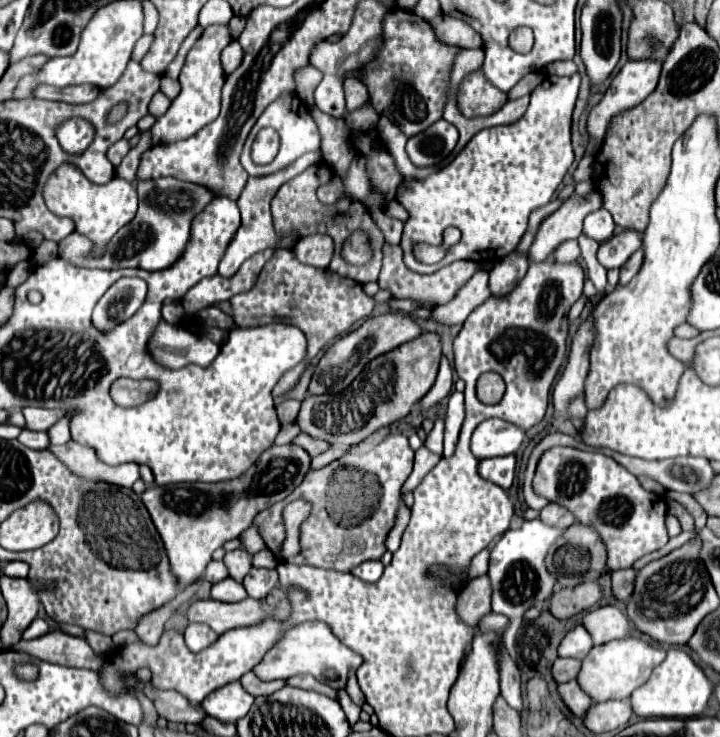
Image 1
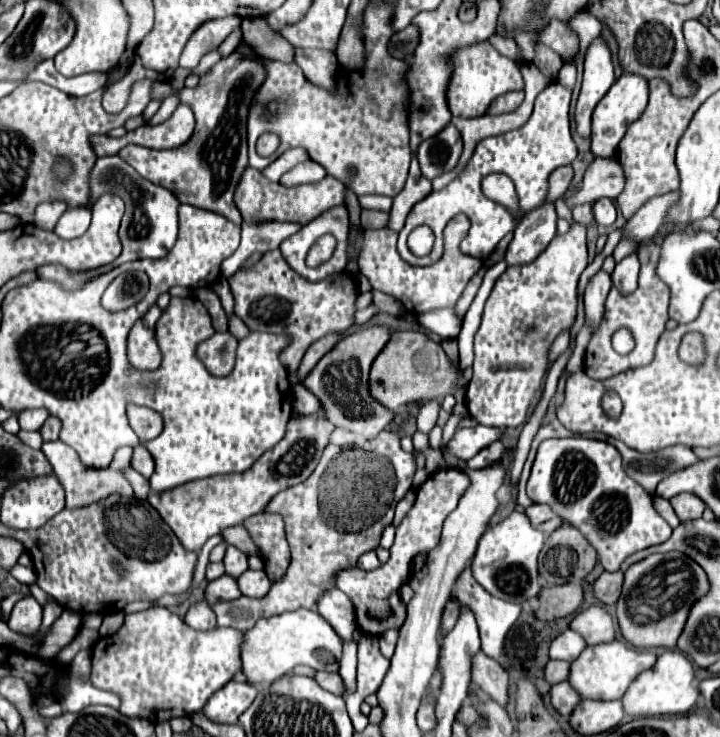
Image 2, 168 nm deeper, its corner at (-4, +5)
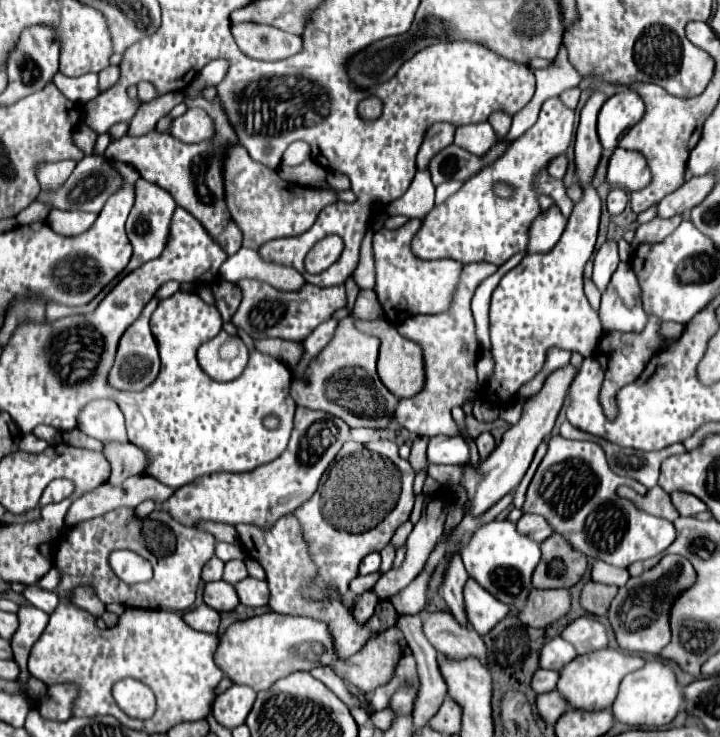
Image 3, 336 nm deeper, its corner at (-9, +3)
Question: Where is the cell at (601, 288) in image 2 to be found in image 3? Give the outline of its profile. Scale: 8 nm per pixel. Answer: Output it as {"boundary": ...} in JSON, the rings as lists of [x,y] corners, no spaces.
{"boundary":[[[605,241],[593,259],[593,283],[599,287],[599,291],[605,291],[605,287],[609,285],[609,279],[617,269],[617,263],[617,241]]]}

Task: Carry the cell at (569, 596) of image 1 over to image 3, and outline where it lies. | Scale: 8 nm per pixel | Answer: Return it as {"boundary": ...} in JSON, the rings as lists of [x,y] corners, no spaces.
{"boundary":[[[533,589],[527,597],[527,605],[517,613],[519,621],[527,627],[547,627],[563,617],[571,607],[567,589]]]}

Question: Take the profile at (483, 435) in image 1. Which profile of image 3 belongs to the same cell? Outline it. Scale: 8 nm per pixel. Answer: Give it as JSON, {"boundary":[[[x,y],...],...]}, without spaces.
{"boundary":[[[437,435],[429,439],[427,461],[437,465],[467,465],[469,463],[469,445],[461,435],[447,437]]]}

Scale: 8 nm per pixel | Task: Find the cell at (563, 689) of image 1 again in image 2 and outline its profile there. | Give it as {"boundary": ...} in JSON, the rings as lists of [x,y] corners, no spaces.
{"boundary":[[[562,681],[558,685],[552,687],[550,691],[550,697],[552,697],[552,705],[554,709],[564,715],[564,717],[570,717],[574,707],[580,703],[580,697],[578,697],[578,691],[568,683],[568,681]]]}

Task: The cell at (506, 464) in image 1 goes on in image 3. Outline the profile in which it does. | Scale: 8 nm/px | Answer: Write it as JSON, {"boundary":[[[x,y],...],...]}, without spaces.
{"boundary":[[[481,433],[481,435],[475,439],[475,443],[477,443],[477,449],[479,449],[481,459],[487,459],[487,455],[495,449],[495,439],[493,439],[491,433]]]}

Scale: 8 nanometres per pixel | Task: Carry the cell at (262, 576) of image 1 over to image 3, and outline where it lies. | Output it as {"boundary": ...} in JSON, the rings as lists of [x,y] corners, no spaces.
{"boundary":[[[247,577],[235,585],[239,601],[247,607],[263,607],[269,601],[269,587],[265,581]]]}

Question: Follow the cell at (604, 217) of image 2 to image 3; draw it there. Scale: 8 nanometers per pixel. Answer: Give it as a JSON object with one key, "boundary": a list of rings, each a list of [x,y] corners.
{"boundary":[[[611,189],[609,197],[607,197],[607,209],[609,209],[609,213],[611,215],[619,215],[625,209],[627,201],[629,201],[629,195],[627,195],[625,189]]]}

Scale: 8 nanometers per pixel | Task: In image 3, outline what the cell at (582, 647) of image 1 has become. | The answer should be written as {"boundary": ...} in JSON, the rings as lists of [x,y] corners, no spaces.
{"boundary":[[[555,637],[543,647],[543,653],[539,655],[539,669],[561,671],[575,657],[577,657],[575,649],[567,645],[567,641],[563,641],[561,637]]]}

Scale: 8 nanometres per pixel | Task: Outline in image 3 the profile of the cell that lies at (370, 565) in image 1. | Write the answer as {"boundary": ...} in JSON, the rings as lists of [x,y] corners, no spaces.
{"boundary":[[[371,553],[367,555],[361,565],[359,565],[359,575],[369,575],[369,573],[375,573],[379,571],[379,565],[381,565],[381,555],[379,553]]]}

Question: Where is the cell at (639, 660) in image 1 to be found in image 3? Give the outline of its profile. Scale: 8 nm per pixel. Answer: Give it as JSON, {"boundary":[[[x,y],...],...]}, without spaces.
{"boundary":[[[599,649],[591,651],[585,655],[577,655],[575,661],[569,661],[561,671],[559,671],[559,681],[557,681],[557,691],[565,701],[569,701],[571,707],[583,709],[583,711],[601,711],[609,709],[617,697],[617,689],[621,679],[627,673],[633,673],[641,669],[645,661],[639,655],[631,655],[621,649]]]}

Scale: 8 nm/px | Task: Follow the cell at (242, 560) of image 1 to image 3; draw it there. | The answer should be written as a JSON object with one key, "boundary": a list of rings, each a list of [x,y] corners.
{"boundary":[[[227,561],[225,563],[225,573],[223,573],[223,579],[231,585],[243,581],[247,577],[247,569],[245,569],[245,563],[243,561]]]}

